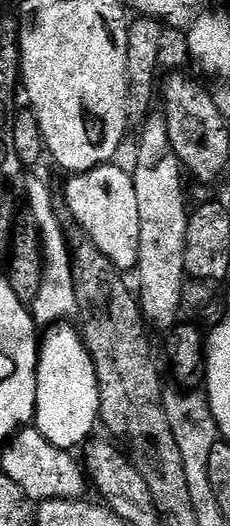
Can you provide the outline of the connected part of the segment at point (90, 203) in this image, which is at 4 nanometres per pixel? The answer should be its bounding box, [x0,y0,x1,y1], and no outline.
[65,163,141,272]

